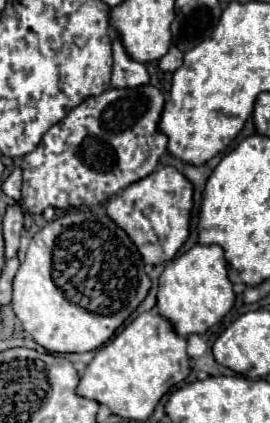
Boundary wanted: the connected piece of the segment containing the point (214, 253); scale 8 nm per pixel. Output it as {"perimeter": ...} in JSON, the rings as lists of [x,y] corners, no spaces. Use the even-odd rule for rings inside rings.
{"perimeter":[[[195,244],[191,250],[171,260],[159,278],[157,308],[159,314],[173,322],[179,336],[205,334],[213,324],[217,324],[235,302],[233,282],[227,276],[227,262],[223,258],[223,248],[217,244],[203,246]]]}

